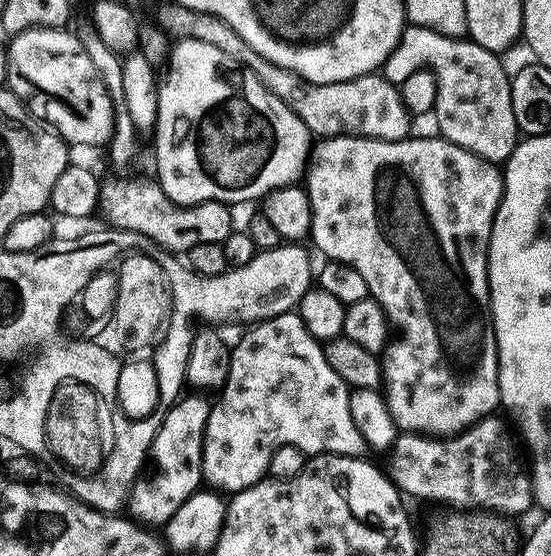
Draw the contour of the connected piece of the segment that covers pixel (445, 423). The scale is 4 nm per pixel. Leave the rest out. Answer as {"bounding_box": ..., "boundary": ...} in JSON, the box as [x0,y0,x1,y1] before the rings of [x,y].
{"bounding_box":[306,135,504,436],"boundary":[[[439,135],[415,137],[402,141],[383,141],[377,137],[325,137],[317,140],[311,146],[310,164],[306,169],[306,192],[312,208],[310,241],[325,253],[323,256],[327,260],[346,263],[354,267],[362,279],[366,279],[369,294],[384,308],[391,328],[400,332],[400,338],[397,341],[395,338],[382,354],[382,383],[388,411],[397,430],[447,436],[469,429],[474,422],[495,414],[500,405],[500,360],[496,354],[496,332],[492,326],[492,297],[488,293],[488,248],[492,224],[504,197],[504,178],[493,162],[484,161]]]}

